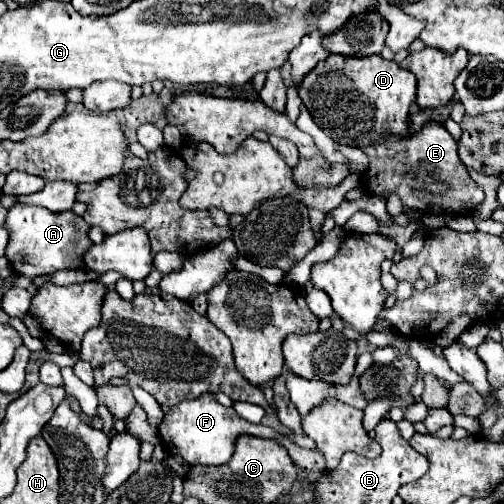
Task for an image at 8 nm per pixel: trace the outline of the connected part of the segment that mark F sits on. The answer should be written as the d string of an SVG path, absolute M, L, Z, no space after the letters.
M203 394L199 398L179 402L177 406L171 408L171 412L167 412L163 416L163 420L159 424L159 436L163 442L163 450L169 456L181 456L189 466L227 464L233 454L235 438L239 434L251 434L257 438L271 438L271 440L275 440L279 436L273 428L267 428L263 424L251 424L251 422L239 418L233 408L221 406L213 394Z

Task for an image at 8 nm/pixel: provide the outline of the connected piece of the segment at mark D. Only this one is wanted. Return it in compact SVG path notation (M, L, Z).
M329 54L325 62L319 62L311 72L305 74L299 84L299 96L313 116L315 124L335 142L349 146L367 146L377 138L377 134L409 134L409 106L415 102L415 88L417 78L409 70L401 68L395 60L383 60L379 54L363 58Z

